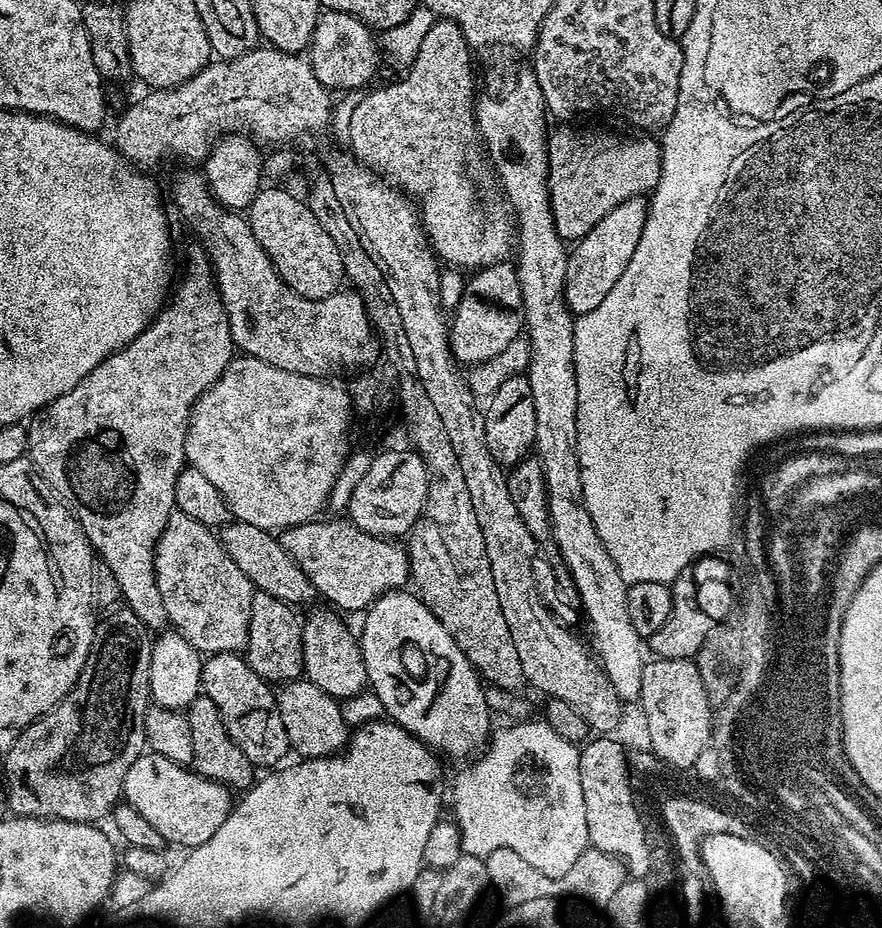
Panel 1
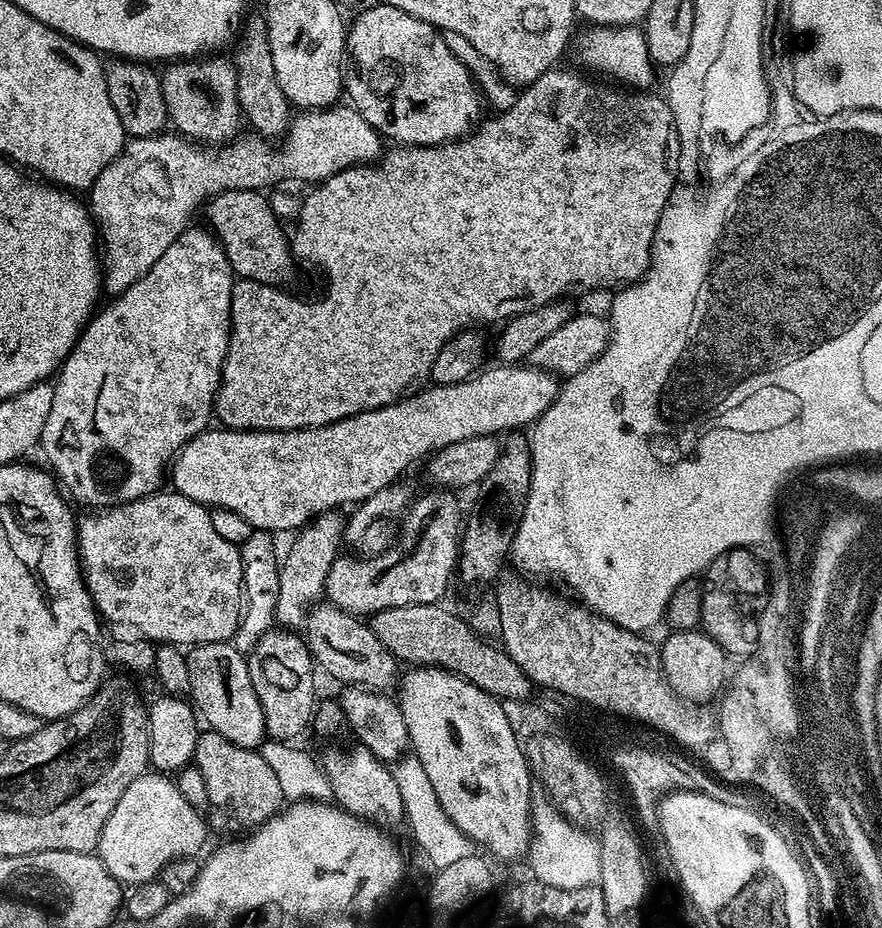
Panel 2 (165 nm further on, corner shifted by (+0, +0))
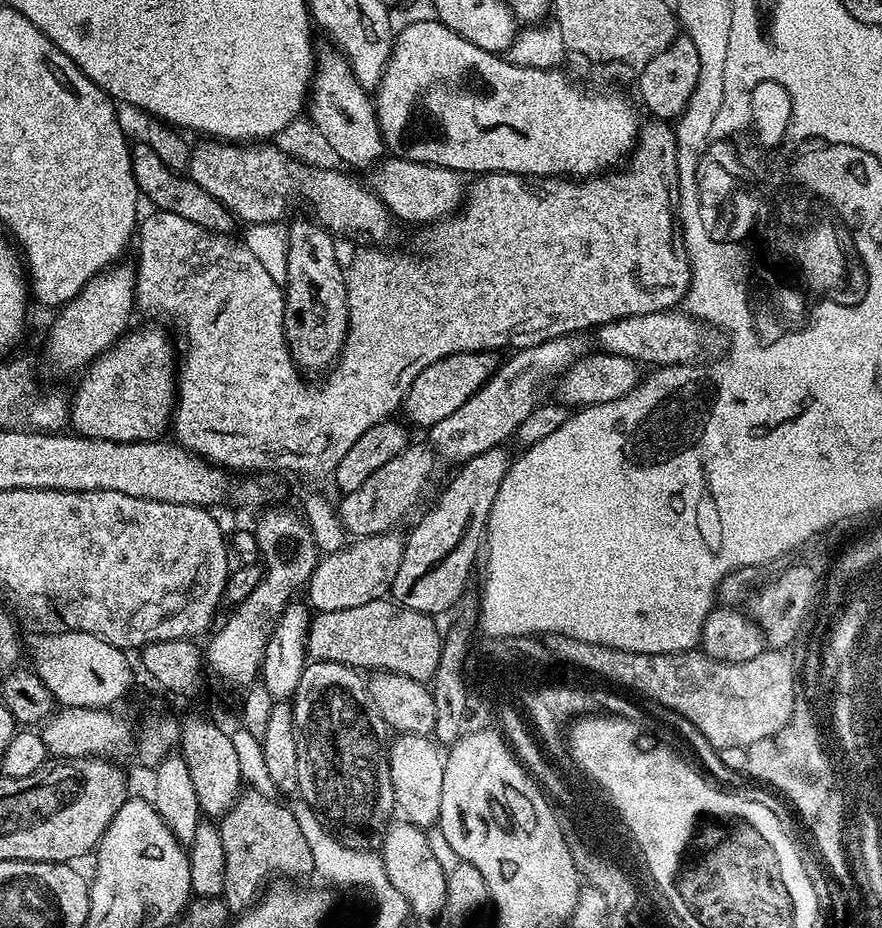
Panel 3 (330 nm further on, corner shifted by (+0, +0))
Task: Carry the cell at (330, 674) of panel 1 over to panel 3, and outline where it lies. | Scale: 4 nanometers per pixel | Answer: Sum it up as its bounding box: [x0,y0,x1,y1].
[390,733,444,828]

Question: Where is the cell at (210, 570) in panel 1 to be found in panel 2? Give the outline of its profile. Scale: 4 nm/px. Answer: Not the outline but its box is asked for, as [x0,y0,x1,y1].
[76,490,244,646]

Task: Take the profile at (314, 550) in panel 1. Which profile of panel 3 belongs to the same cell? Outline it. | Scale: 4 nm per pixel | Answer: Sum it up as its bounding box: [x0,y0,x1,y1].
[391,447,510,617]

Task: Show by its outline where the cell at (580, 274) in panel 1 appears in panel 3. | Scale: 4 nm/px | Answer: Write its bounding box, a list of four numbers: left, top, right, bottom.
[402,350,498,430]

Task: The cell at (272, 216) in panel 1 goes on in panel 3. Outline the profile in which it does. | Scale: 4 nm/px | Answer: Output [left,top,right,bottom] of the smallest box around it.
[130,143,234,234]

